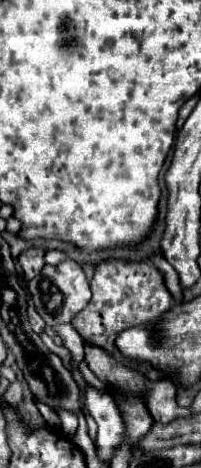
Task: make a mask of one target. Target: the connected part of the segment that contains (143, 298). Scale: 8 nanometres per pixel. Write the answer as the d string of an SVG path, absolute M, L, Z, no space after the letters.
M103 260L99 264L93 266L93 278L91 278L91 290L93 290L93 298L91 302L79 312L75 314L75 318L71 320L73 328L79 332L79 336L91 344L91 346L99 346L103 350L107 350L119 364L137 370L139 374L143 374L149 380L167 380L167 372L157 370L155 366L151 366L149 362L135 362L135 360L127 360L119 348L115 346L115 338L119 336L119 332L123 332L125 328L133 328L133 326L155 326L159 322L159 318L171 310L173 306L173 298L163 282L163 274L149 262L125 262L125 260Z

